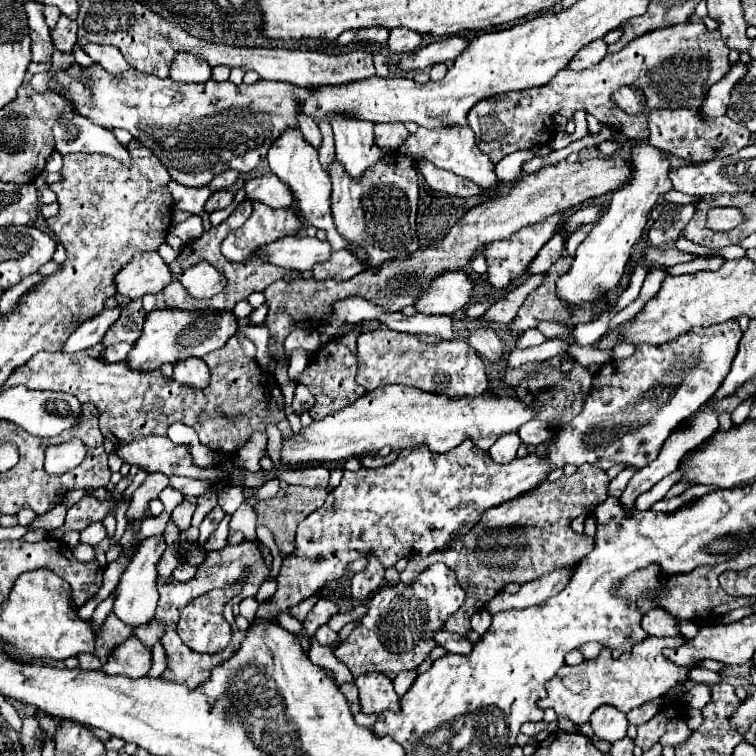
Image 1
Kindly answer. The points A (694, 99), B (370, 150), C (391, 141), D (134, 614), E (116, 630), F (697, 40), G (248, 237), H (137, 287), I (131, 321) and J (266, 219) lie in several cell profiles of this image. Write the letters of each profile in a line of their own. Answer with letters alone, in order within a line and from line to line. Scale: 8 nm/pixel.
A F
B
C
D
E
G J
H
I

